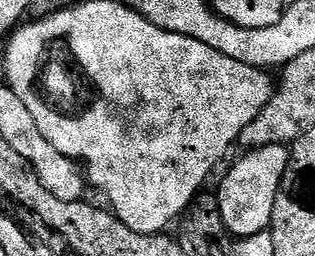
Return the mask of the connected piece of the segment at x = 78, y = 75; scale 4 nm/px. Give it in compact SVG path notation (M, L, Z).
M45 35L41 39L41 51L37 51L37 67L33 67L33 99L45 107L45 111L53 111L57 119L85 119L85 115L93 115L93 107L101 103L101 87L97 87L97 79L89 75L89 67L81 63L81 55L73 51L73 43L69 43L69 35Z

